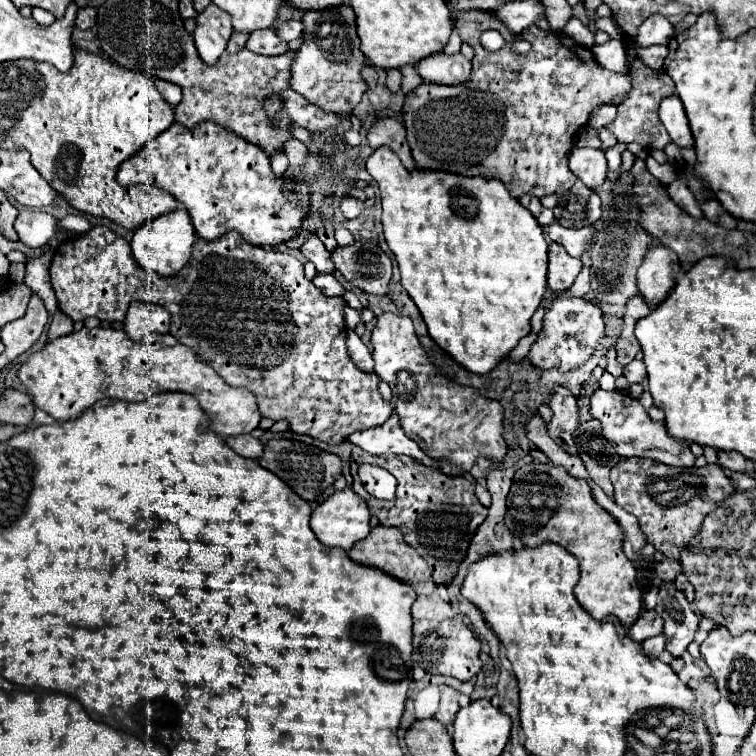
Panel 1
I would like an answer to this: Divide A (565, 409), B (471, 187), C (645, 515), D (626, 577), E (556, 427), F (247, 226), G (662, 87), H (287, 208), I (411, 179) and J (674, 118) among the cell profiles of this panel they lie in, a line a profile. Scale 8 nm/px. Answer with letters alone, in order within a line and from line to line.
A E
B I
C
D
F H
G
J

